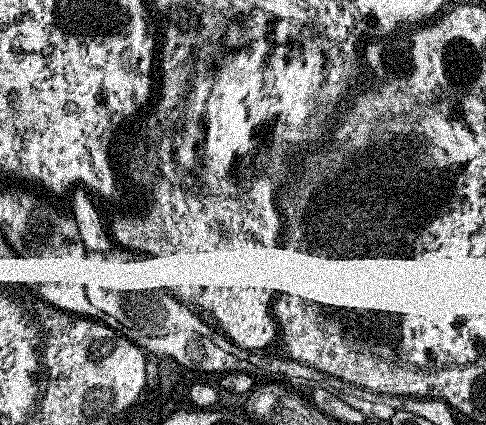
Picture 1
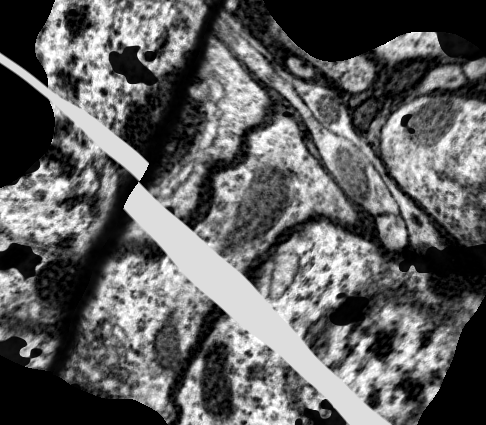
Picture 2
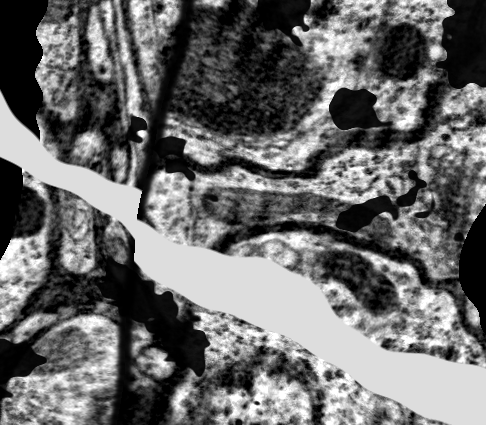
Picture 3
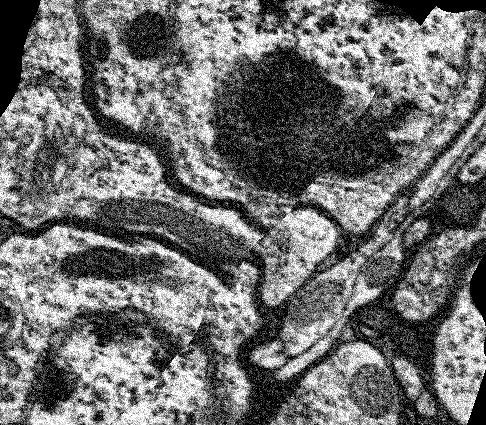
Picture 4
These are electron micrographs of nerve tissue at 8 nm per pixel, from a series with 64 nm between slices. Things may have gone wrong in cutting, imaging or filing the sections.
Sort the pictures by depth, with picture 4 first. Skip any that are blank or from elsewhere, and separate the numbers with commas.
4, 3, 2, 1

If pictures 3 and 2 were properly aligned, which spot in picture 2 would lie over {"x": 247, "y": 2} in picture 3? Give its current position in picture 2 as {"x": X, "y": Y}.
{"x": 127, "y": 117}

